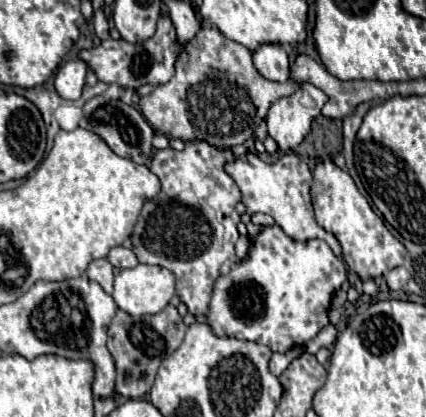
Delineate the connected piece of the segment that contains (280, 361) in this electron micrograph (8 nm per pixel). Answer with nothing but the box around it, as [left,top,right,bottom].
[269,348,301,376]

